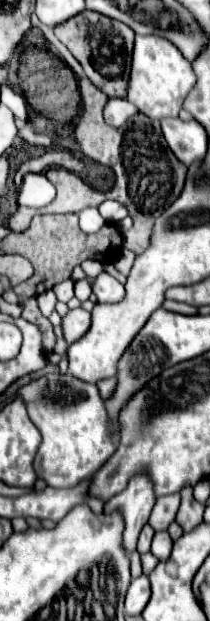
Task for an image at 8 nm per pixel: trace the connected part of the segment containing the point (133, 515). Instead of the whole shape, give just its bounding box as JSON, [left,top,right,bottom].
[104,474,156,552]

